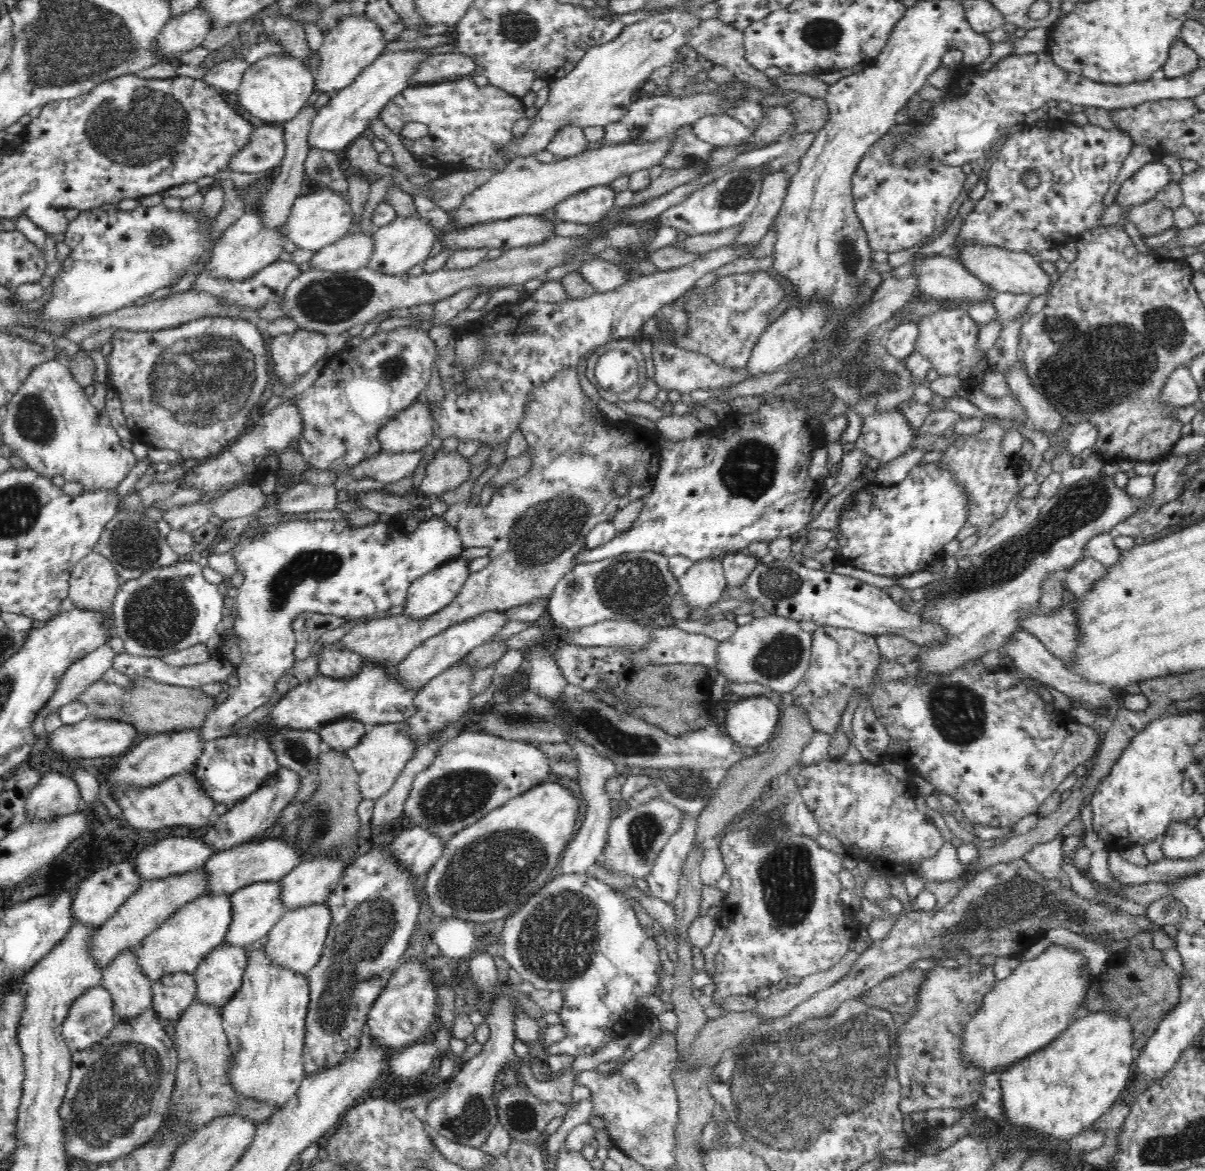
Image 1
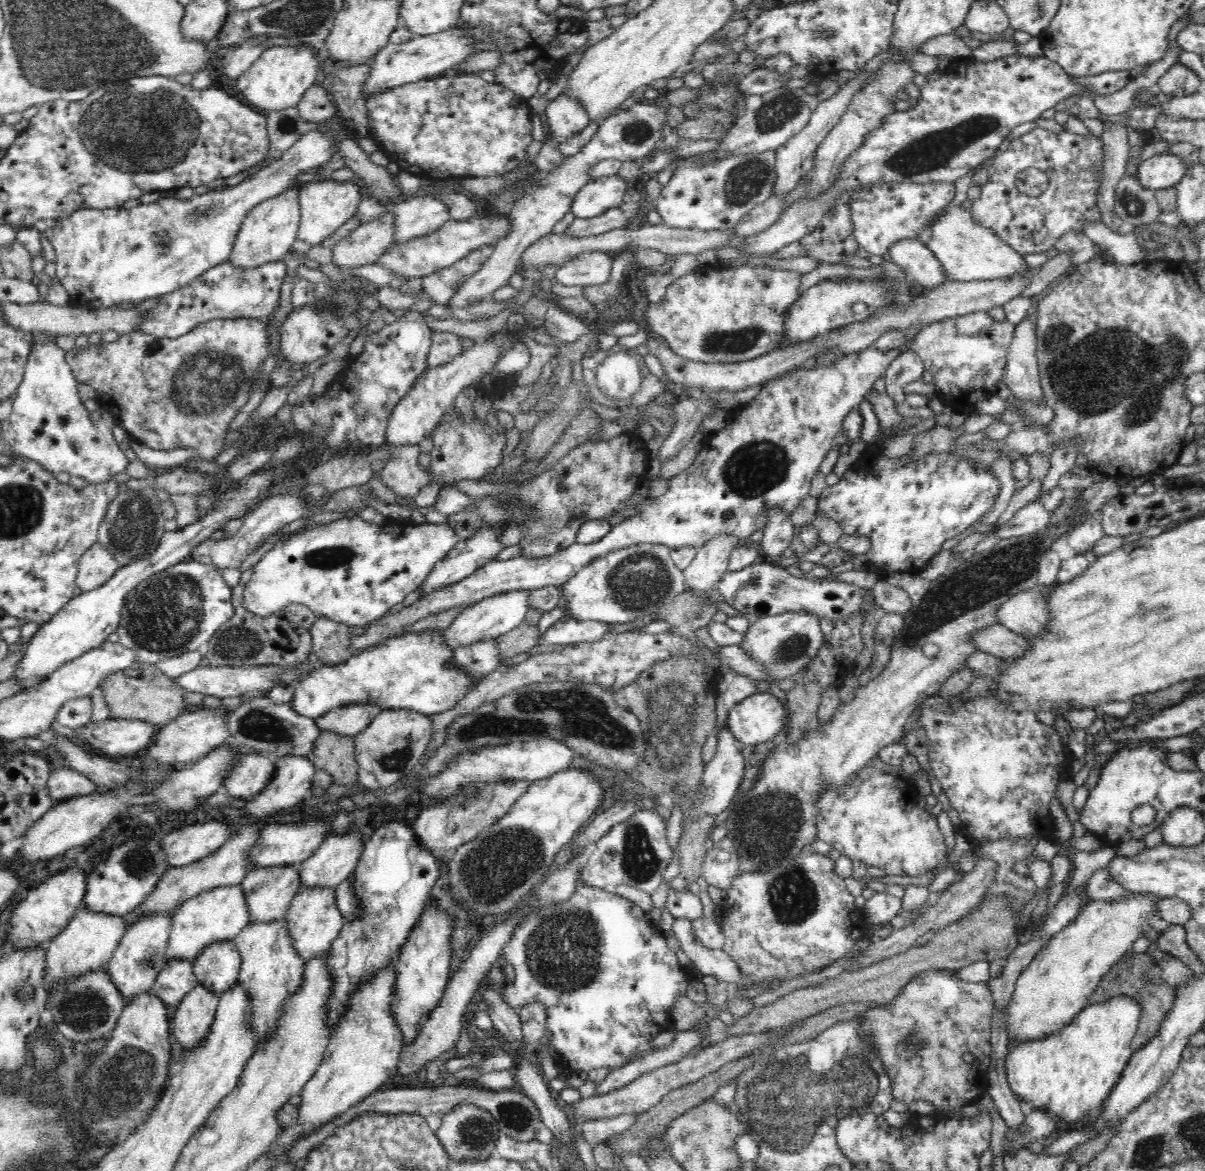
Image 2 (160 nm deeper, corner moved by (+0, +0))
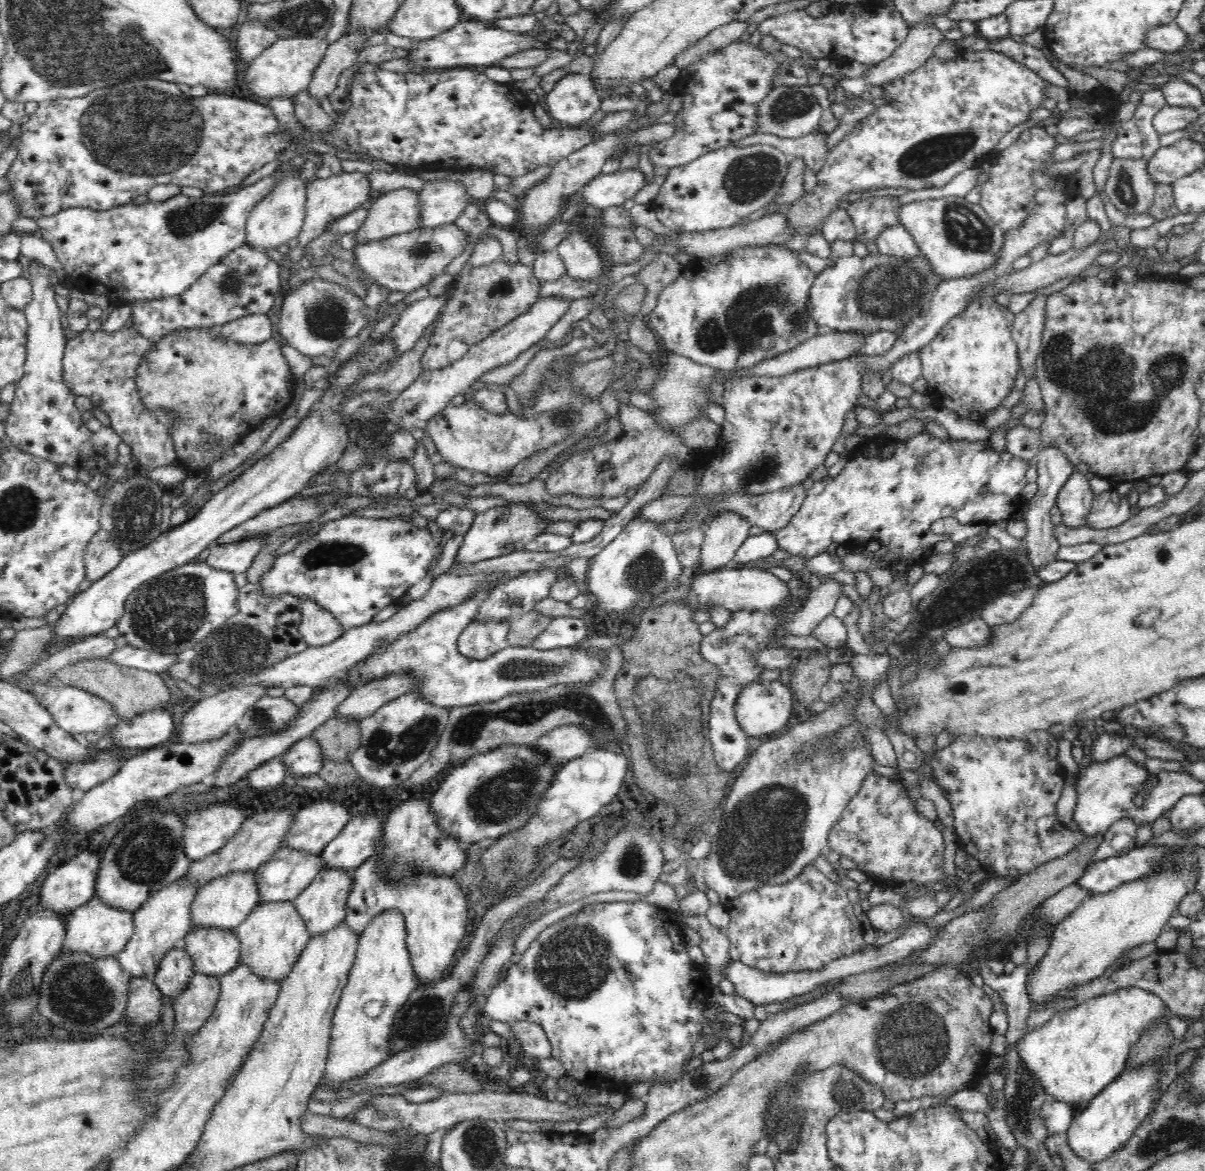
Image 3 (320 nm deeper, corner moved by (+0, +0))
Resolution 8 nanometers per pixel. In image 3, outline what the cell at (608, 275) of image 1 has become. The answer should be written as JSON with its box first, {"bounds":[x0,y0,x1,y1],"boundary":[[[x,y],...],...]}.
{"bounds":[555,231,609,281],"boundary":[[[581,231],[570,233],[555,250],[566,265],[566,275],[572,279],[593,281],[609,267],[599,249],[592,246]]]}

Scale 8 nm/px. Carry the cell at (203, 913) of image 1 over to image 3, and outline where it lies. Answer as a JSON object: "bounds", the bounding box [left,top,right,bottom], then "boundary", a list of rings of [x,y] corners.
{"bounds":[190,871,260,929],"boundary":[[[234,871],[209,880],[196,894],[190,908],[190,929],[192,927],[235,928],[254,910],[260,902],[258,883],[254,871]]]}

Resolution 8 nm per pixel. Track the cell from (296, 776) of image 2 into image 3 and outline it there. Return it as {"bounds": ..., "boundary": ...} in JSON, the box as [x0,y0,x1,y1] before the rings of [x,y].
{"bounds":[284,736,324,781],"boundary":[[[313,736],[298,740],[284,754],[284,765],[290,768],[288,777],[293,781],[296,776],[312,775],[319,772],[323,766],[324,755],[321,745]]]}

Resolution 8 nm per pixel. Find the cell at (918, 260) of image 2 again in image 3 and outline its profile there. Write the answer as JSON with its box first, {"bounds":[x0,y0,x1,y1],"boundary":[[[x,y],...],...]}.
{"bounds":[875,225,921,258],"boundary":[[[904,225],[889,226],[878,233],[875,238],[880,255],[899,258],[914,258],[920,256],[921,250],[914,237],[904,228]]]}

